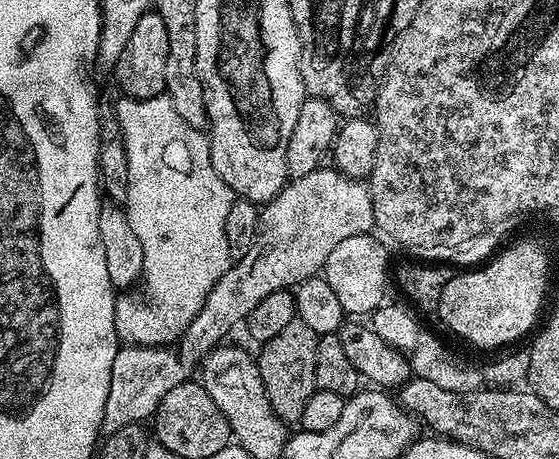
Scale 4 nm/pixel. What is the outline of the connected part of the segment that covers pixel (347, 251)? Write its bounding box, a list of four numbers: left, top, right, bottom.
[321,233,389,316]

